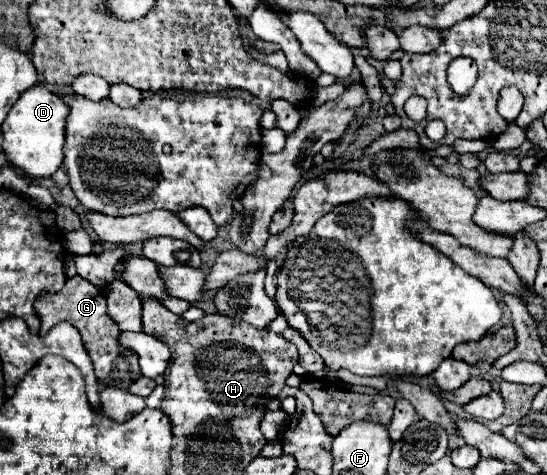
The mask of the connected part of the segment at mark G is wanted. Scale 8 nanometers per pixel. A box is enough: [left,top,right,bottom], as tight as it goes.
[35,276,141,390]

